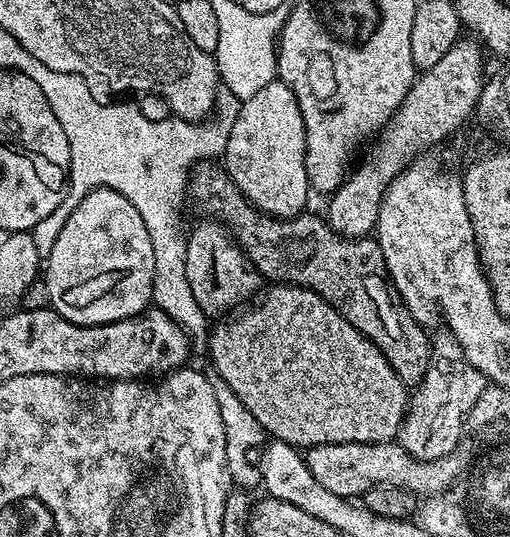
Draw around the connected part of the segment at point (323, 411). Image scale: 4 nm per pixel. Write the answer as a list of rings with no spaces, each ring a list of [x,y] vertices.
[[[270,283],[237,311],[215,321],[218,322],[215,325],[213,322],[208,338],[210,361],[218,372],[217,378],[232,387],[236,399],[256,415],[260,427],[273,440],[305,451],[313,445],[367,445],[397,438],[398,426],[406,416],[408,387],[392,371],[376,343],[356,331],[316,291],[299,285]]]

